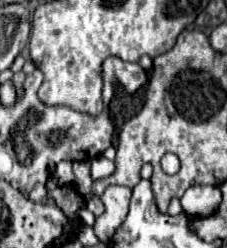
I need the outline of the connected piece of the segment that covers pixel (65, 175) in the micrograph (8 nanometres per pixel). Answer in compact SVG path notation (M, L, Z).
M61 161L58 163L58 171L54 172L54 177L59 186L70 186L74 184L74 172L71 161Z

